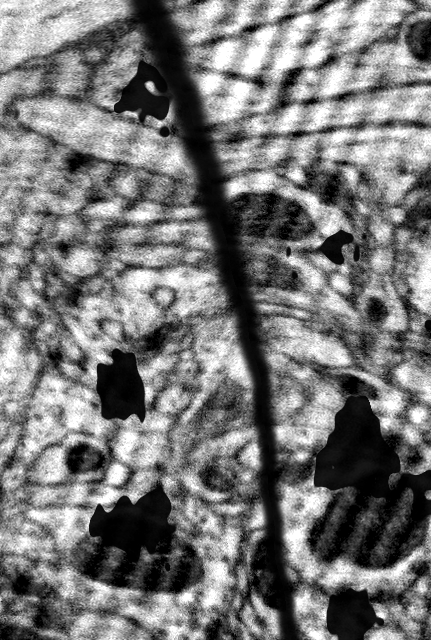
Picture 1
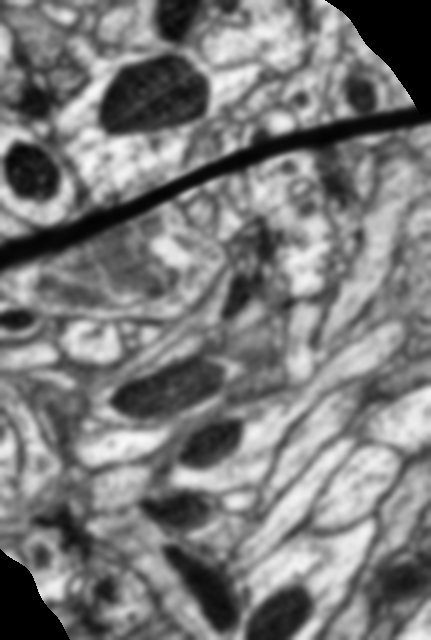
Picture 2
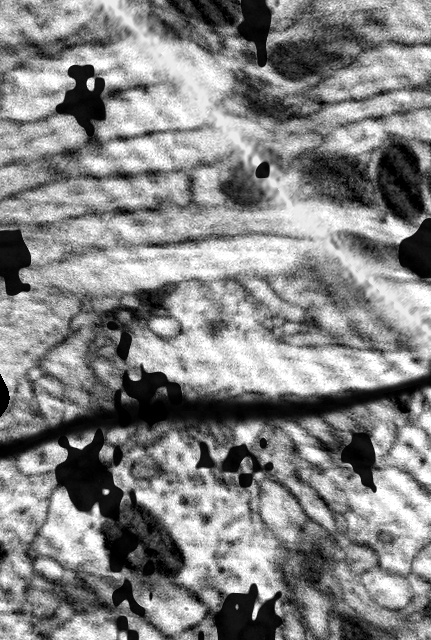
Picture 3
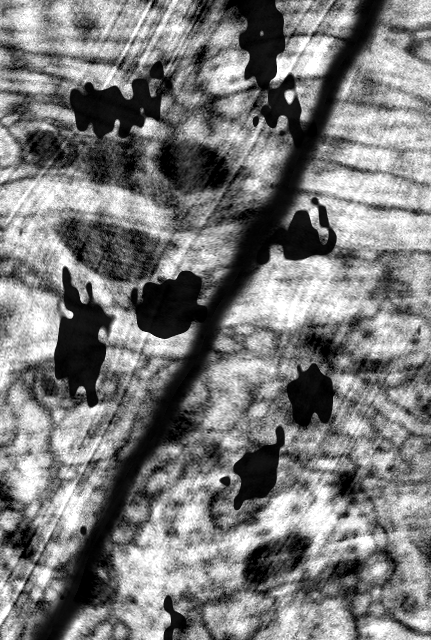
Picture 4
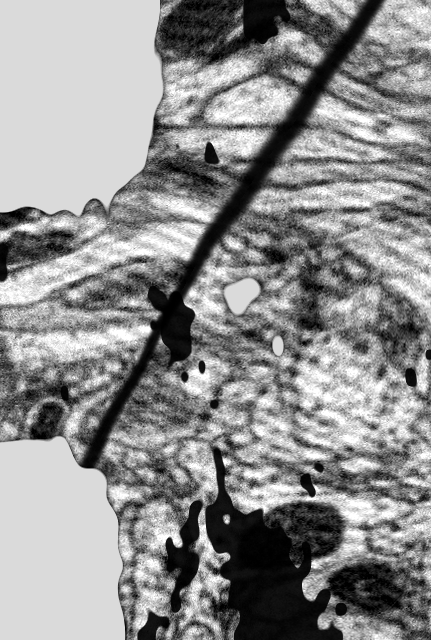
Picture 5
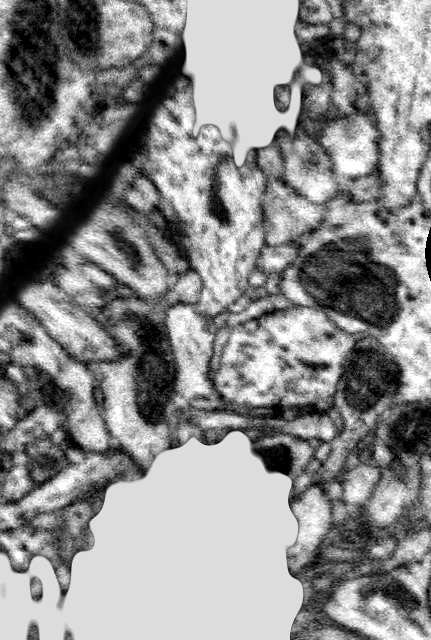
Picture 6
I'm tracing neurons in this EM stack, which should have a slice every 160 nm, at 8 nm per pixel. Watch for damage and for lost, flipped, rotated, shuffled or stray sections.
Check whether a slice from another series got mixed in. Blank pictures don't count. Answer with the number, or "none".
6

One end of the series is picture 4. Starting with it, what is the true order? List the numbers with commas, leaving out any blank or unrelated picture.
4, 3, 5, 2, 1

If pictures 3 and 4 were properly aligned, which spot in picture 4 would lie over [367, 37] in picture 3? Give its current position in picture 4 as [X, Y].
[71, 40]

